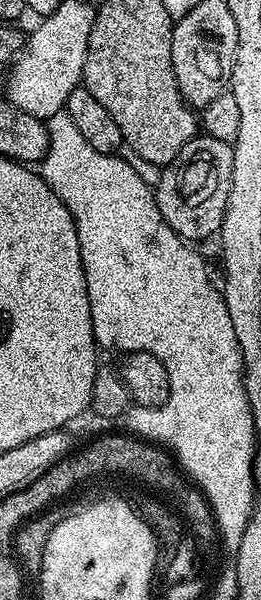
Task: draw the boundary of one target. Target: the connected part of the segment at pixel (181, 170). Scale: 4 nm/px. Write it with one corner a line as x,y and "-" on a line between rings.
204,132
198,133
197,137
192,138
187,144
183,144
183,148
179,148
179,156
175,156
175,160
171,160
169,165
164,167
160,171
161,179
158,180
157,186
155,185
155,208
161,213
161,218
167,220
167,224
170,228
176,232
176,234
185,239
190,244
201,244
204,238
209,238
218,233
221,229
221,222
225,219
225,209
227,208
227,200
229,199
229,193
231,192
231,184
233,183
233,147
230,143
223,140
215,140
209,134

